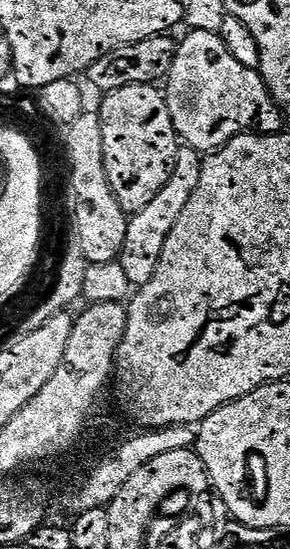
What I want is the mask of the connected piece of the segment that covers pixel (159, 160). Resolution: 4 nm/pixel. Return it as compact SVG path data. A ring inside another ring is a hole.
M135 84L122 86L122 90L114 90L103 97L98 107L100 125L102 126L102 146L104 147L104 165L106 178L114 190L114 198L118 198L118 206L126 213L146 210L150 202L158 195L158 190L166 186L176 165L176 149L178 137L174 130L174 122L170 118L168 101L165 93L155 84Z

